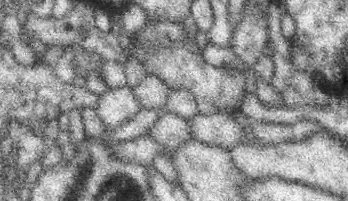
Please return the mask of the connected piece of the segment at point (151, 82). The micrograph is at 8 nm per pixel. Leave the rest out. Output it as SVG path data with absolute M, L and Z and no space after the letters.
M154 74L142 79L140 84L131 88L139 110L152 110L161 112L165 108L165 102L170 89L161 78Z

